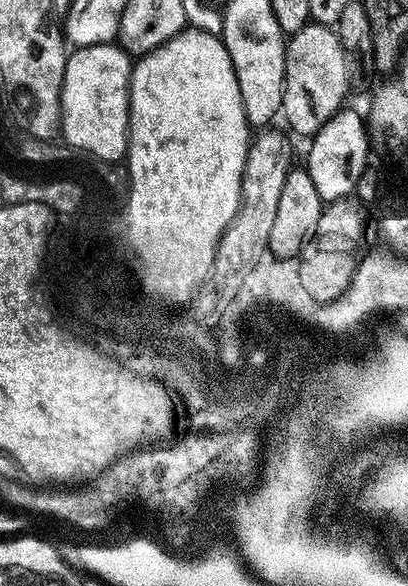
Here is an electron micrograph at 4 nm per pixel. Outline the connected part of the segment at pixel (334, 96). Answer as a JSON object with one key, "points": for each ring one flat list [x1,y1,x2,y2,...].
{"points":[[309,24,290,35,285,56,285,96,282,117,299,134,314,136,336,112,344,109,347,89,353,83,347,71,345,52,332,27]]}

